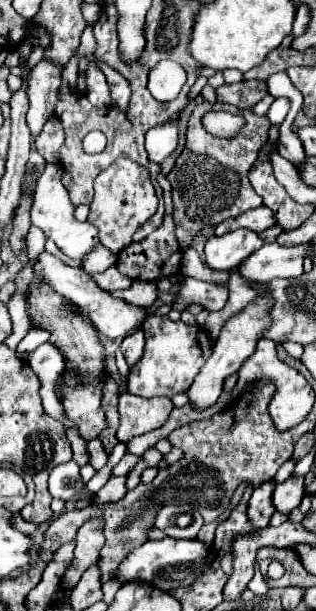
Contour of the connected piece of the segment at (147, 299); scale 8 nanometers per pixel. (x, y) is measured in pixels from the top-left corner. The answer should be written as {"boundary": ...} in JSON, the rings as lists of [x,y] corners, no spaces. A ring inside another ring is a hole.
{"boundary":[[[133,281],[129,289],[123,291],[109,291],[113,297],[125,299],[133,305],[148,307],[151,306],[158,298],[158,288],[155,282],[150,281]]]}

